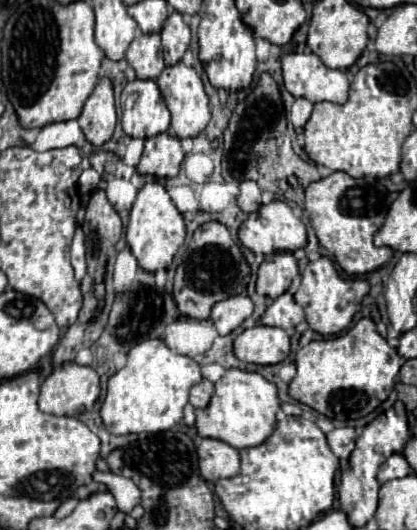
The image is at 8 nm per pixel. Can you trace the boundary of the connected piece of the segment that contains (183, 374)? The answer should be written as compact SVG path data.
M147 339L129 351L127 365L109 379L107 397L101 405L103 423L115 435L167 431L183 419L189 389L201 379L201 365L197 361L173 353L163 339Z

